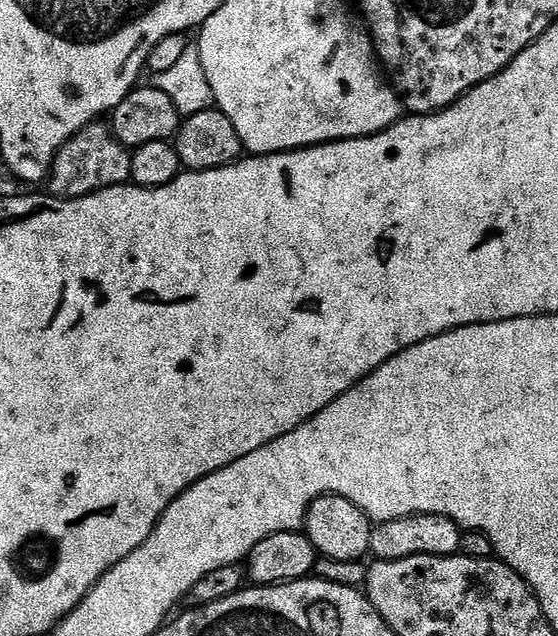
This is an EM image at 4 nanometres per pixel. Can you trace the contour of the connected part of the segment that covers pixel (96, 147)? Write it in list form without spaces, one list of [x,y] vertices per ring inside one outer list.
[[[97,120],[82,128],[56,153],[52,162],[52,173],[46,179],[47,193],[54,198],[81,198],[90,196],[102,188],[123,186],[131,183],[129,147],[121,144],[112,134],[111,125]]]

